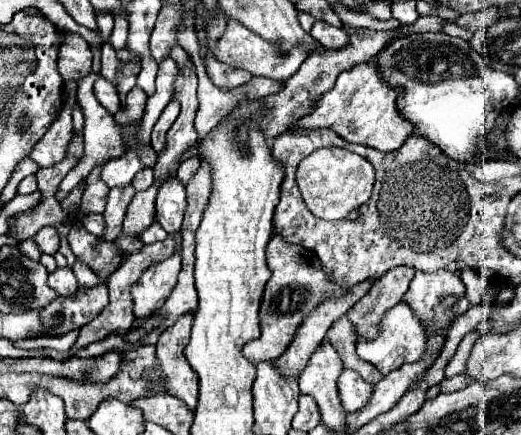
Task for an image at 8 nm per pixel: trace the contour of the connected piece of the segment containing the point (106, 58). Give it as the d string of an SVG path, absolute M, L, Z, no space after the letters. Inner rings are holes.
M105 40L103 42L103 58L101 58L101 76L115 84L115 74L117 74L119 64L121 62L115 56L115 48L113 48L111 40Z

